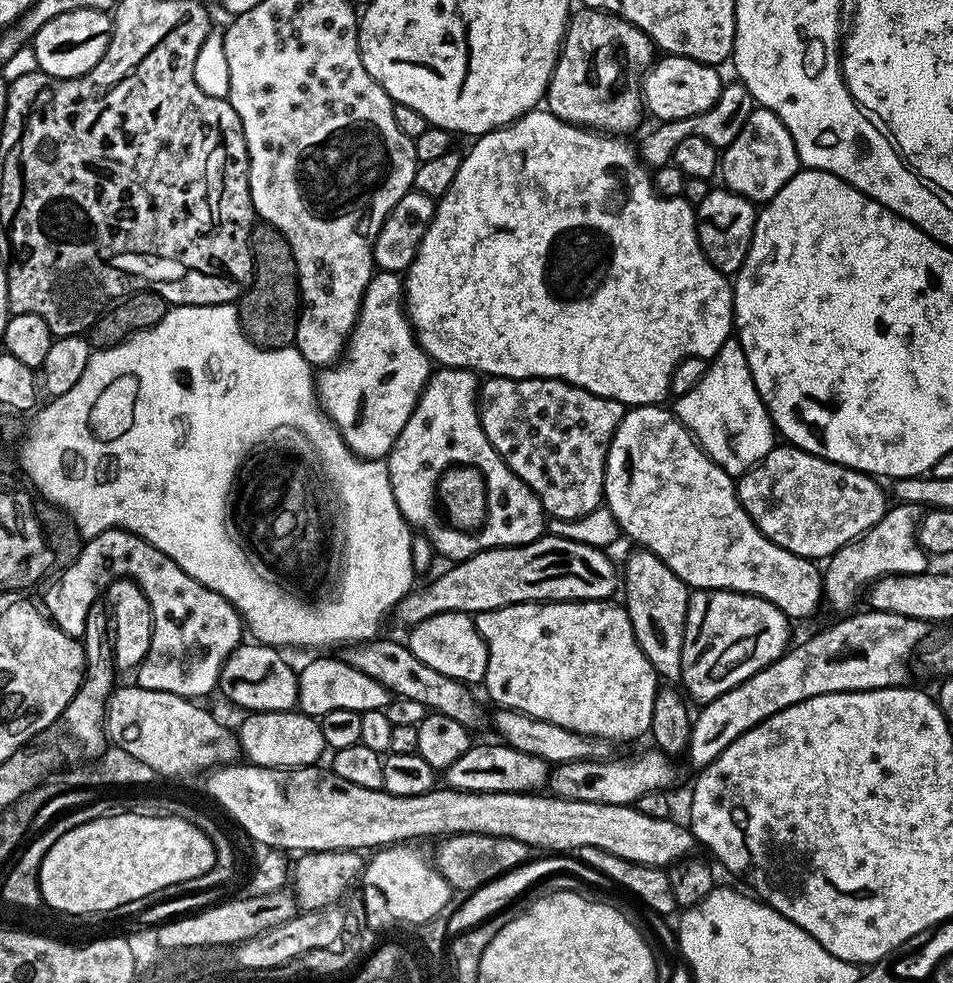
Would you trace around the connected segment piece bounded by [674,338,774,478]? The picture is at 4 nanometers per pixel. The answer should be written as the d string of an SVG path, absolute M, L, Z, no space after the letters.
M735 338L721 346L697 385L689 393L675 397L674 403L676 419L691 432L704 453L730 477L739 478L749 472L774 447L772 420L754 386L746 354Z

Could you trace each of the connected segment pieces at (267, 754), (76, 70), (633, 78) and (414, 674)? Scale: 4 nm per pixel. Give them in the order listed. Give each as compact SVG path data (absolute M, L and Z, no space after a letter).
M299 710L290 712L250 712L243 717L245 720L238 727L238 739L243 759L250 764L257 764L263 768L307 768L315 765L316 760L326 745L322 738L319 719L315 716L306 716Z
M93 8L66 11L39 28L32 39L35 67L54 80L77 80L102 58L112 36L112 19L107 11Z
M581 7L571 13L560 57L552 71L546 97L547 111L558 118L605 134L628 134L640 124L640 82L654 63L652 39L638 26L610 12Z
M377 638L365 643L348 646L343 649L342 659L347 664L352 664L356 670L362 670L364 674L370 674L376 682L382 682L388 687L393 697L401 696L404 700L413 700L421 704L424 710L441 712L446 718L454 718L454 722L462 722L470 730L477 730L484 723L489 723L490 716L484 713L482 705L476 701L476 696L469 685L454 678L446 678L446 674L438 674L426 662L414 658L414 654L408 648L407 643L396 640L384 640Z

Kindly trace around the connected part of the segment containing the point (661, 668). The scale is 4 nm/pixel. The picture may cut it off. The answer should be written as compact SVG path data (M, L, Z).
M647 550L632 551L636 552L629 554L624 568L622 564L622 596L624 592L625 601L623 600L623 603L628 610L634 638L638 642L642 654L646 654L650 666L661 681L679 681L682 674L682 646L684 645L684 631L688 621L690 589L687 584L682 582L682 578L678 578L678 574L674 574L674 570L670 570L670 566L666 566L666 562L662 562L662 558L658 558L653 552Z

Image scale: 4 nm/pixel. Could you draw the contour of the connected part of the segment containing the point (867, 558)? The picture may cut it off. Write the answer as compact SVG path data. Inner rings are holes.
M893 503L875 526L830 556L822 570L825 603L840 612L838 614L846 614L853 609L851 606L858 591L861 593L867 589L879 576L929 571L929 557L916 542L916 526L920 523L921 515L921 509L915 504Z

